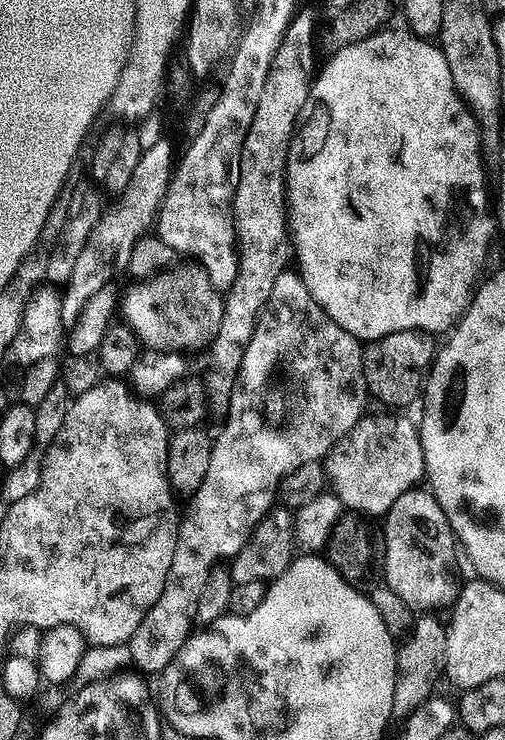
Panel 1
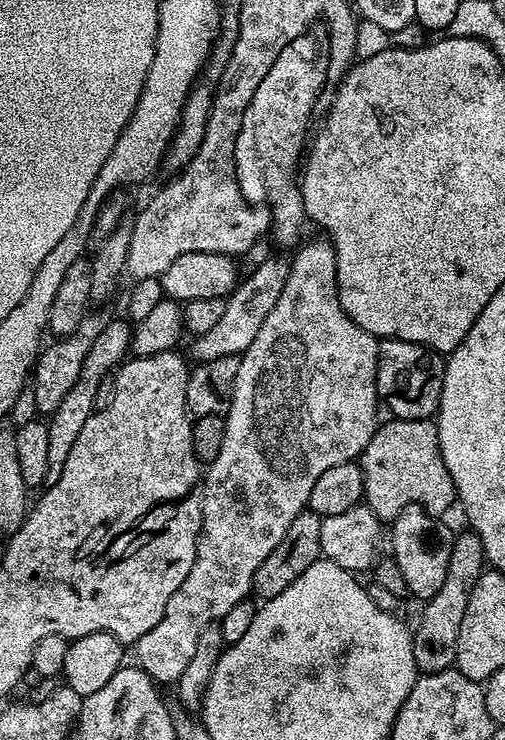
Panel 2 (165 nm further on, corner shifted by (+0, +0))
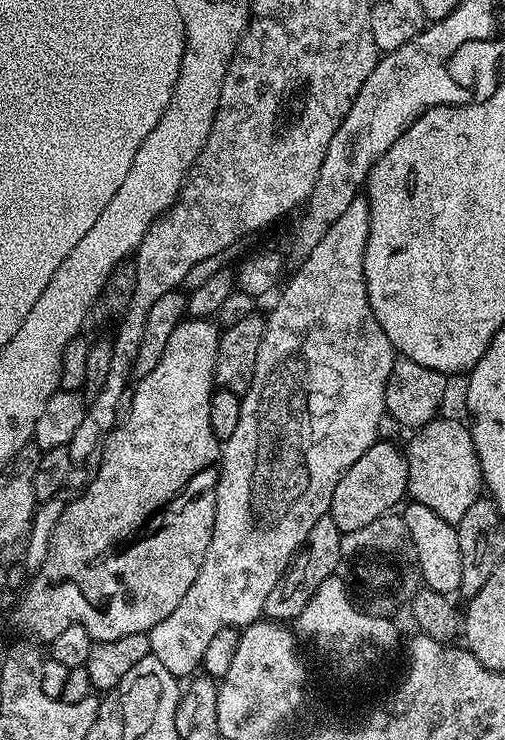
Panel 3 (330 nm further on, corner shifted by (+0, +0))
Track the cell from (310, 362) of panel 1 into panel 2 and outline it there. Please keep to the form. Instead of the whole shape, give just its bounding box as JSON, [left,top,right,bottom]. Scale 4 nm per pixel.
[134,239,380,685]

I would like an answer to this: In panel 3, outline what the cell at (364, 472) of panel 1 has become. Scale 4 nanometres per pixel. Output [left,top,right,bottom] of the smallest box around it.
[406,418,484,525]

